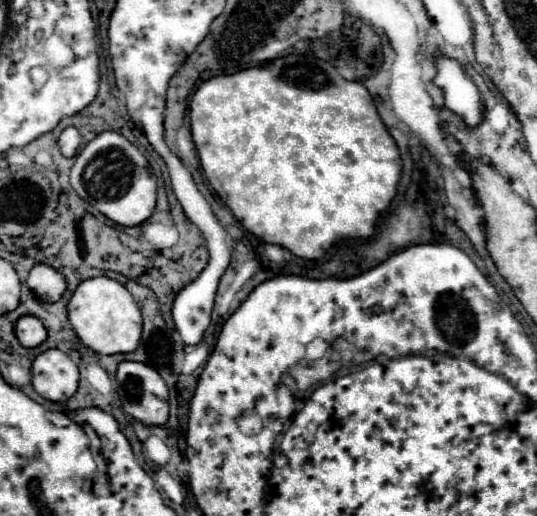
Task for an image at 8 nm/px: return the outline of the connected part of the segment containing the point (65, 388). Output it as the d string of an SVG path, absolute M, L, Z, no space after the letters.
M48 349L32 363L32 385L48 401L66 401L76 393L78 367L64 351Z

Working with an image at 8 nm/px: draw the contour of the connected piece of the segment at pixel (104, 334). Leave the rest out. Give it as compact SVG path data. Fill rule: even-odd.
M92 277L82 281L68 301L68 321L78 339L100 355L130 353L142 335L142 317L128 289L110 277Z

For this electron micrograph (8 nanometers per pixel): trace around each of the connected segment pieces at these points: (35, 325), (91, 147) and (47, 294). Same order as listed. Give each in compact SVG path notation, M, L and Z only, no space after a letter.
M24 315L16 323L16 337L22 347L38 347L46 339L46 327L38 317Z
M102 131L74 157L70 185L86 203L118 225L140 225L156 207L156 179L148 173L148 161L116 131Z
M34 265L28 279L26 279L26 285L34 291L34 295L44 301L44 303L54 303L60 299L60 295L64 293L66 289L66 281L64 277L50 265Z

